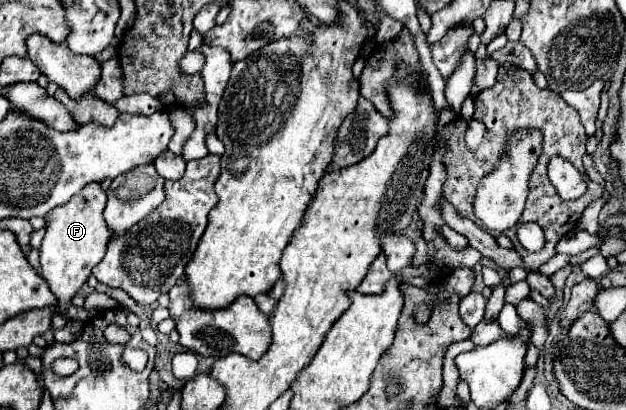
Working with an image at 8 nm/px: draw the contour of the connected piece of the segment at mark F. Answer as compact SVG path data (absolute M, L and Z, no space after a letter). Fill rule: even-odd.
M88 184L82 192L72 196L70 202L54 208L46 216L46 236L40 246L40 274L46 278L56 296L56 306L52 306L54 314L66 316L66 310L72 306L72 298L86 284L94 264L98 264L98 260L106 254L110 232L102 218L104 206L106 194L100 184Z

